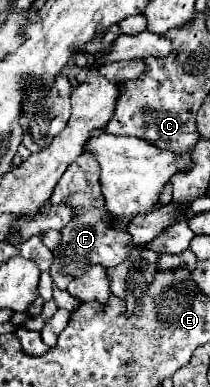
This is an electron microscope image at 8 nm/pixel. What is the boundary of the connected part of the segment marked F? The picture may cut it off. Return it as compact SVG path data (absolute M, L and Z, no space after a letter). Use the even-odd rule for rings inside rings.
M84 152L62 174L62 178L56 184L54 194L50 198L52 208L66 202L66 206L70 206L74 210L72 220L62 228L62 240L54 248L54 262L52 262L52 268L50 268L50 276L54 280L54 286L58 286L60 290L66 290L68 284L74 278L86 274L86 270L90 266L94 266L94 264L102 264L106 268L118 266L118 262L122 262L126 258L126 254L130 252L128 232L106 224L108 212L104 210L102 204L100 206L96 204L96 202L100 202L98 198L102 198L100 184L98 184L98 162L94 158L90 158L90 154ZM106 254L108 254L108 260L104 260Z

